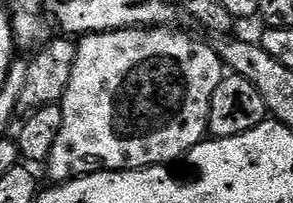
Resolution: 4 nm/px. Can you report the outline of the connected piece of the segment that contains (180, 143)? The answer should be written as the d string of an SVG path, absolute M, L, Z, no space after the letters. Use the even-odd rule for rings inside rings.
M152 26L136 30L112 30L99 34L84 34L76 42L76 60L72 64L72 76L68 80L68 88L64 92L60 103L62 108L62 123L60 134L56 136L56 142L52 144L52 152L44 169L50 173L50 182L61 184L71 182L83 174L92 174L104 170L143 170L149 166L165 166L177 163L185 159L191 148L203 141L208 134L208 112L212 104L212 92L216 92L216 84L224 76L224 63L218 56L217 49L213 45L201 42L190 34L181 34L175 28L165 26Z

